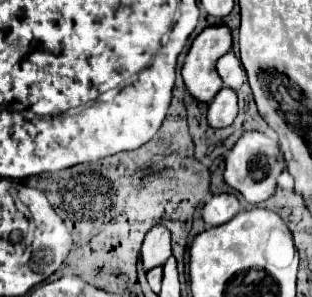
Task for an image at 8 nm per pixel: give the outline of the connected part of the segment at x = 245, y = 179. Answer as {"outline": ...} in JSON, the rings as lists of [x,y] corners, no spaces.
{"outline":[[[247,131],[241,135],[241,139],[231,149],[223,177],[225,177],[227,185],[237,189],[249,203],[261,203],[273,195],[275,181],[277,181],[279,173],[283,171],[283,167],[285,167],[285,161],[281,157],[277,141],[259,131]]]}

